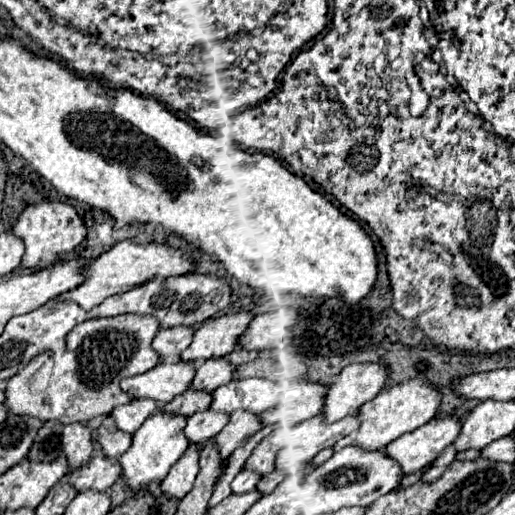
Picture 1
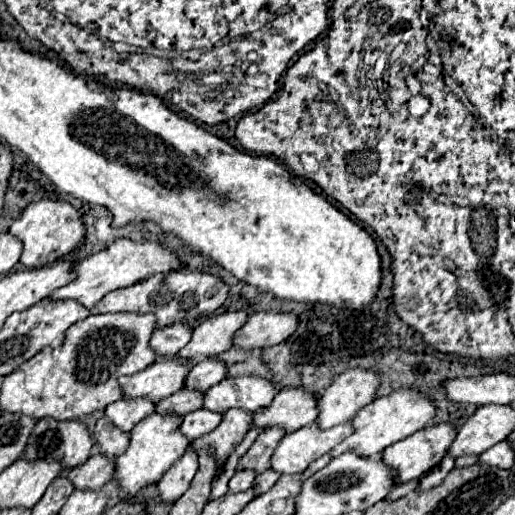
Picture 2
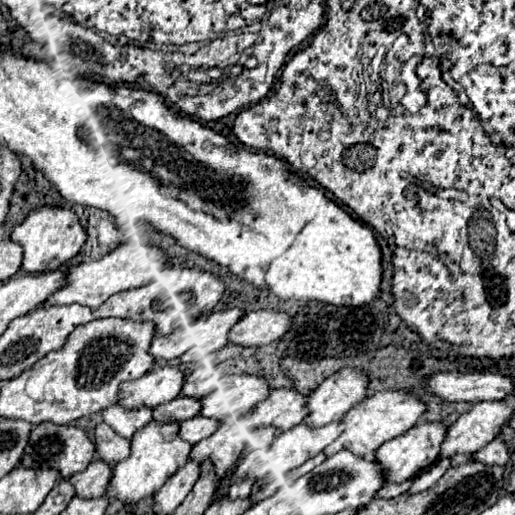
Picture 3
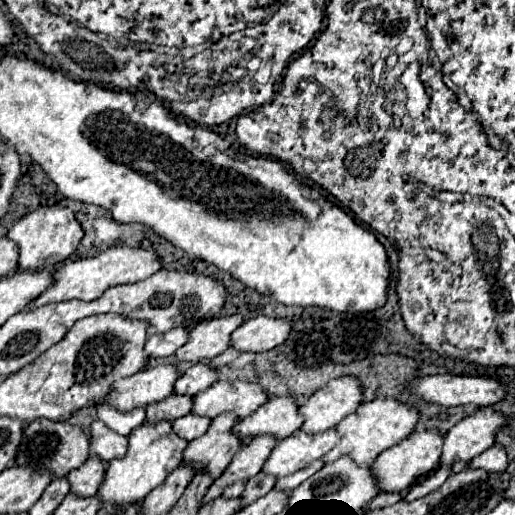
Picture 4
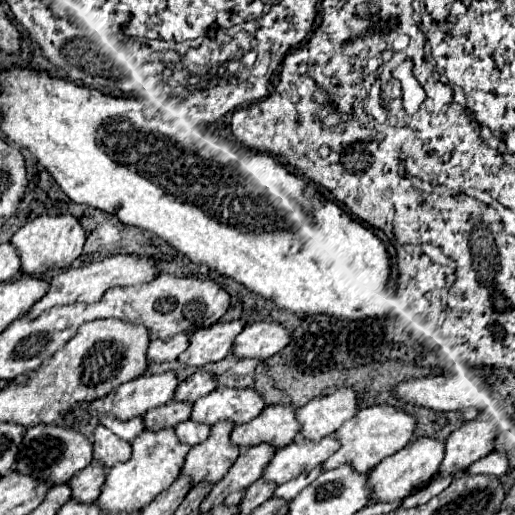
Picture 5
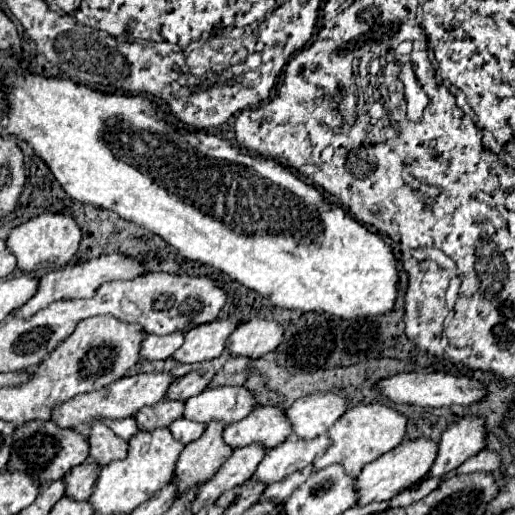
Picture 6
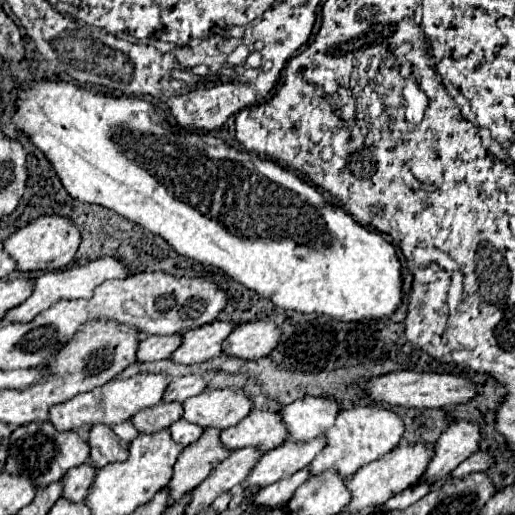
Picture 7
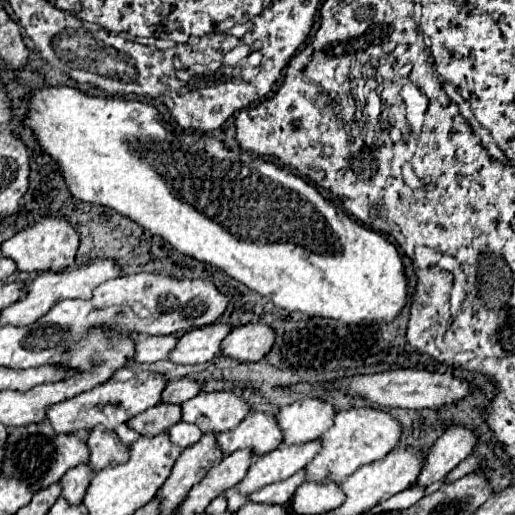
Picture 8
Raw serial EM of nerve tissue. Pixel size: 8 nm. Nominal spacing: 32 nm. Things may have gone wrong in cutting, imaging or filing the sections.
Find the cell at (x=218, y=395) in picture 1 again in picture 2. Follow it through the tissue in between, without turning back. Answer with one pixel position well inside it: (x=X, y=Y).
(x=251, y=393)

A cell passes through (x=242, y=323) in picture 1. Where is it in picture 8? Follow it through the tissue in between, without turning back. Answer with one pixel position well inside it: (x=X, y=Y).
(x=200, y=345)

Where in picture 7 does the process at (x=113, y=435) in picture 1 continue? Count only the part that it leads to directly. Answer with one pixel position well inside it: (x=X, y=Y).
(x=105, y=447)

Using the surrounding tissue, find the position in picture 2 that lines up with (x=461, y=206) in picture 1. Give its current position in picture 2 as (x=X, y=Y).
(x=462, y=210)

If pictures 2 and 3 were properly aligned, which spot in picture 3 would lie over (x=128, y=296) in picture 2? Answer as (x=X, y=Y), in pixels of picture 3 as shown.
(x=130, y=300)

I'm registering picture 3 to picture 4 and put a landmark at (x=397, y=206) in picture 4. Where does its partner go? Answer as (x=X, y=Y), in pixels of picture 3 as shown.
(x=395, y=202)

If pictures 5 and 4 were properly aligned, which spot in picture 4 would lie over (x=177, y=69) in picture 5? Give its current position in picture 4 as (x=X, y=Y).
(x=181, y=73)

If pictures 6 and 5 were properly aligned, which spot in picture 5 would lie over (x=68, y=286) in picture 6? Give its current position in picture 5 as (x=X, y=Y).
(x=72, y=290)

